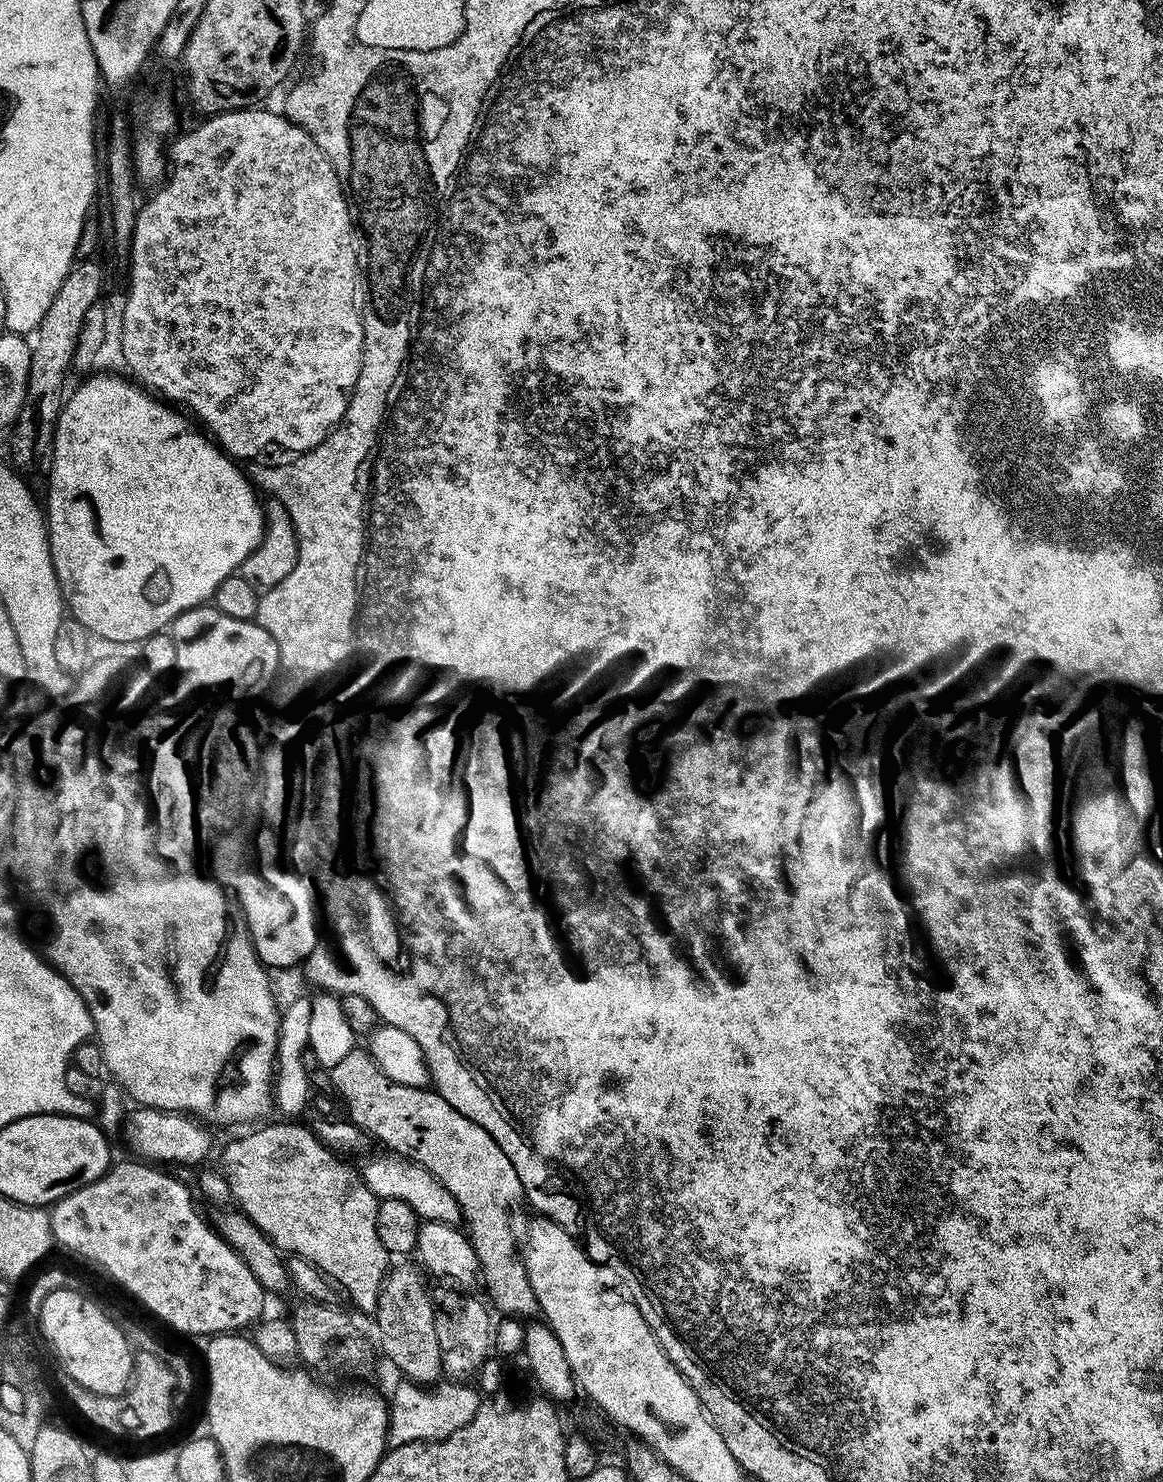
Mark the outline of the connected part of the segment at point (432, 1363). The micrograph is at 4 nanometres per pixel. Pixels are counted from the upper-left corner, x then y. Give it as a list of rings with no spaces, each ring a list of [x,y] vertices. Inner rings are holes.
[[[415,1264],[393,1265],[380,1284],[379,1298],[376,1303],[374,1319],[380,1336],[380,1344],[385,1356],[402,1372],[403,1377],[423,1386],[430,1386],[441,1379],[441,1352],[436,1337],[436,1309],[433,1297],[428,1292],[421,1269]]]

